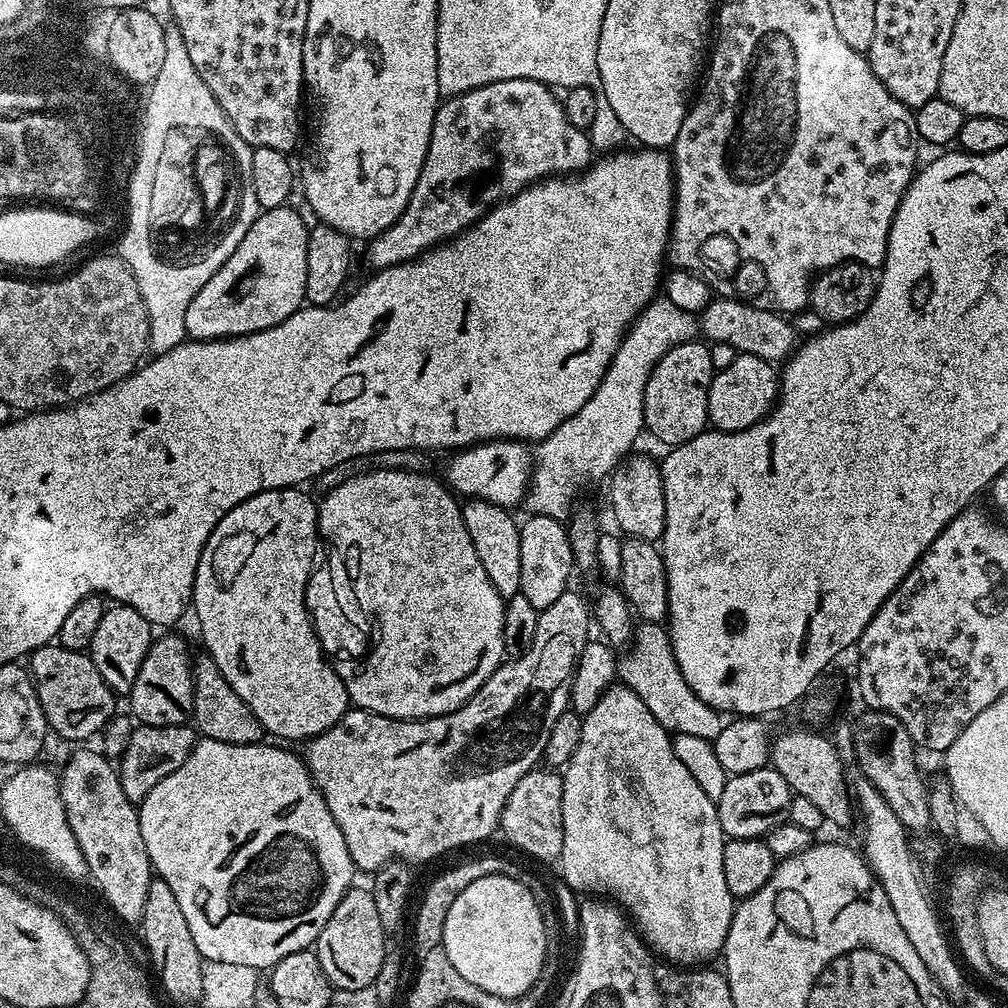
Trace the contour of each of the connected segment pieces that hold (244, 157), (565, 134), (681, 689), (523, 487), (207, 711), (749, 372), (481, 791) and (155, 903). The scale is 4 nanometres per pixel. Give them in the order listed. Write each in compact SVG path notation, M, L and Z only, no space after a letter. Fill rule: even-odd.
M175 22L164 24L162 70L158 70L158 78L154 78L147 92L146 123L156 128L156 134L159 134L168 124L204 124L213 132L213 135L224 139L223 147L236 159L237 169L246 170L250 166L253 148L236 133L230 118L226 118L222 106L218 106L214 94L210 94L210 86L206 86L198 70L194 70L194 62L190 62L190 50L186 50L186 42Z
M519 76L502 82L490 82L469 92L449 96L441 103L436 110L424 165L406 210L402 210L392 228L367 241L368 264L372 270L415 260L429 248L465 232L476 221L481 220L488 209L495 208L502 200L517 196L528 185L545 178L556 178L561 174L583 173L593 163L594 149L589 133L574 126L570 118L566 118L561 97L555 96L548 88L551 87L545 81Z
M639 623L634 632L634 641L626 651L624 656L622 654L617 659L617 677L649 707L650 714L653 714L659 725L670 734L690 734L708 741L716 740L724 729L725 719L716 708L702 702L690 690L673 656L671 637L661 623Z
M490 440L486 444L473 444L457 451L460 460L460 484L455 495L460 498L475 498L512 510L523 501L529 491L532 478L533 453L527 443L518 440Z
M207 654L195 657L192 669L192 681L194 682L194 706L192 707L192 720L194 727L201 737L212 737L222 742L231 744L258 744L265 739L264 727L254 718L250 706L234 694L234 686L222 678L222 670L212 661Z
M741 352L727 368L717 371L708 391L708 422L717 432L737 432L764 419L780 395L778 372L769 361Z
M569 590L562 593L558 598L558 602L554 602L549 608L543 609L543 611L540 612L540 617L538 618L538 634L534 634L534 642L530 646L530 650L526 650L521 656L505 659L504 663L494 670L494 674L490 674L490 678L486 678L484 685L481 686L481 688L479 688L479 690L476 691L461 708L454 710L450 714L446 714L445 716L430 716L427 720L392 720L388 716L379 716L376 712L367 712L365 708L353 707L340 721L337 722L337 724L335 724L333 728L326 730L320 736L314 736L311 740L307 741L305 748L308 749L306 749L305 752L302 752L302 759L304 763L308 765L308 771L312 774L312 780L316 783L316 789L322 794L322 798L326 798L326 806L330 806L330 814L334 814L334 822L338 822L338 830L342 830L342 834L346 838L346 850L350 850L352 863L357 869L359 869L359 871L361 868L362 871L368 872L367 874L375 874L380 868L383 868L385 864L393 863L395 860L400 862L432 860L435 856L444 856L447 852L454 851L455 848L464 848L467 844L476 844L479 840L486 839L492 831L497 831L500 823L500 815L506 806L506 802L510 798L510 794L514 790L514 786L518 786L520 779L541 763L544 751L546 750L546 738L550 738L550 730L554 730L554 722L558 722L558 718L562 718L562 714L569 711L570 701L568 695L572 689L572 676L576 673L576 663L582 654L582 650L588 645L590 639L590 633L588 633L588 616L590 620L589 601L587 604L587 602L584 601L575 590Z
M154 878L150 882L150 890L146 890L146 910L143 911L138 931L144 935L144 944L148 947L152 968L156 971L165 994L176 1004L194 1003L204 992L206 964L198 946L194 946L190 926L186 926L186 917L182 914L182 906L178 906L174 890L170 890L164 880Z

